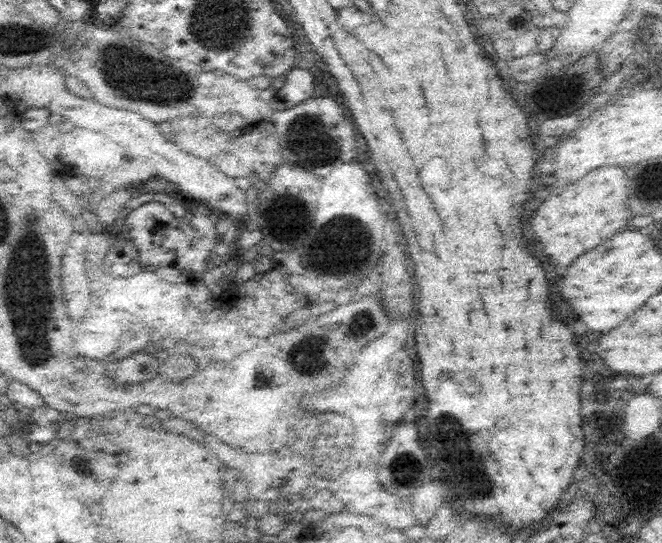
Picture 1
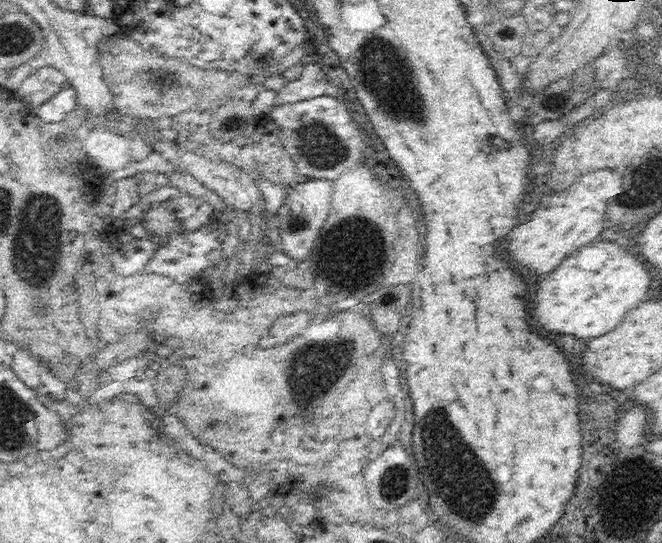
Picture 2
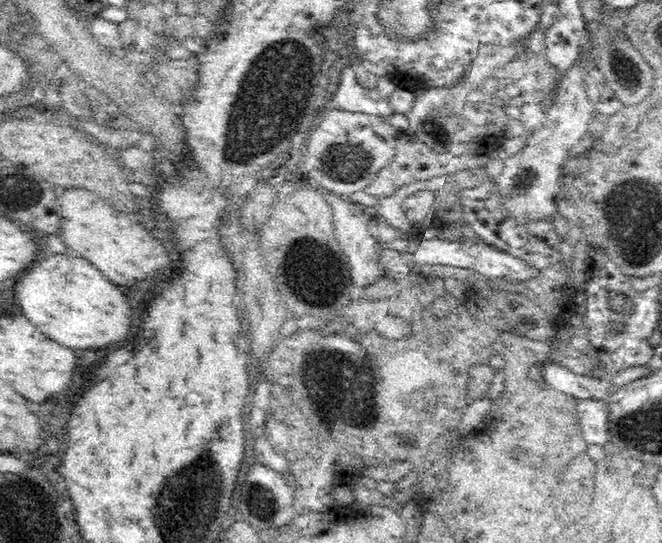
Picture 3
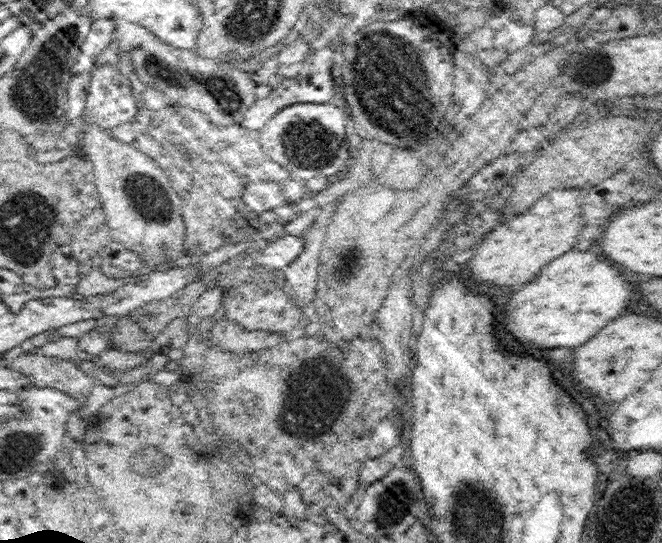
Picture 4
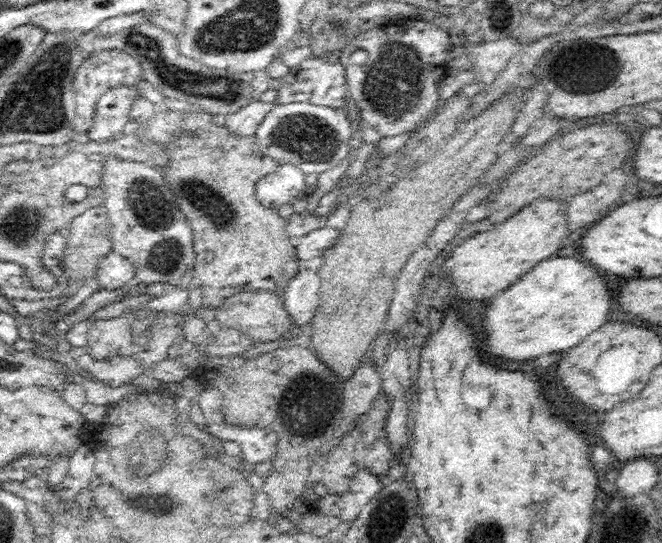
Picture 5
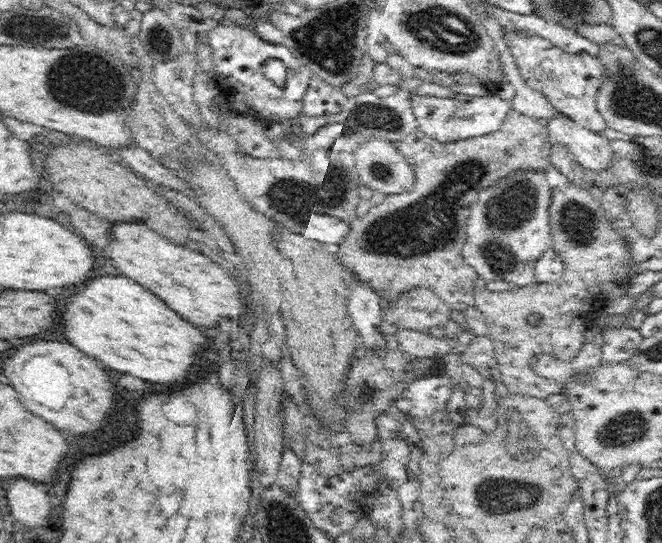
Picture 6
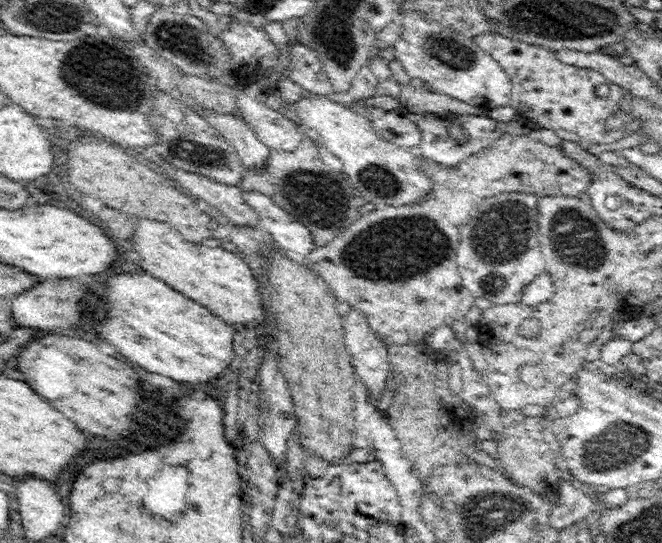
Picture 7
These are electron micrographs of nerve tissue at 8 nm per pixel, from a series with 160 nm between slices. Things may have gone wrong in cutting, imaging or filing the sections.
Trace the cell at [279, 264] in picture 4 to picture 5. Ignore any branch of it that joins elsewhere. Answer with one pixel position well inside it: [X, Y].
[312, 245]

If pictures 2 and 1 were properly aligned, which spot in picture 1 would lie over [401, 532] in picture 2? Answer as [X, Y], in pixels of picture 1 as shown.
[409, 529]

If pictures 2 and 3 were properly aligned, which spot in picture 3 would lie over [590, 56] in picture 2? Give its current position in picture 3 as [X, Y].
[76, 68]

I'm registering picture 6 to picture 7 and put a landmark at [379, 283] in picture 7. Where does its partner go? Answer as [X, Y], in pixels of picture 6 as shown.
[383, 271]

